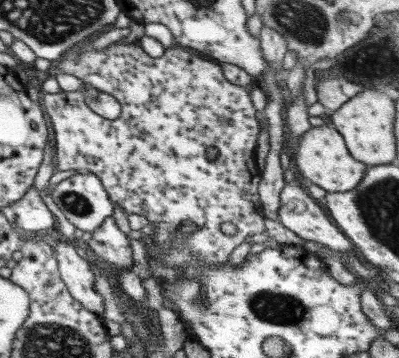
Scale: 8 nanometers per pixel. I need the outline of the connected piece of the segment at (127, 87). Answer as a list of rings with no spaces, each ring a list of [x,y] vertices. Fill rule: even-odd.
[[[122,40],[117,41],[114,44],[108,45],[105,49],[101,51],[93,51],[91,47],[87,47],[86,51],[82,51],[78,55],[78,59],[74,59],[72,53],[64,54],[62,56],[62,61],[60,61],[56,67],[61,69],[62,73],[73,75],[82,81],[82,87],[94,87],[96,90],[103,91],[112,95],[114,99],[120,105],[120,113],[116,119],[109,121],[104,119],[104,117],[99,117],[96,113],[93,113],[84,104],[82,91],[72,91],[72,92],[58,92],[51,97],[42,97],[40,99],[41,110],[44,111],[43,115],[48,117],[50,125],[52,125],[52,131],[54,132],[54,149],[56,149],[56,169],[57,171],[66,171],[68,169],[76,169],[77,171],[86,171],[93,173],[100,179],[102,187],[106,194],[108,194],[108,199],[114,203],[120,205],[120,208],[128,214],[136,214],[145,217],[149,222],[154,224],[154,232],[149,237],[149,242],[154,245],[156,253],[158,255],[166,255],[170,249],[172,249],[172,243],[177,237],[182,237],[182,245],[184,259],[180,259],[176,263],[174,268],[177,271],[177,275],[194,275],[192,270],[193,262],[198,266],[220,266],[221,264],[228,262],[228,255],[234,247],[238,247],[240,243],[248,237],[248,235],[254,235],[256,233],[264,233],[264,219],[265,217],[261,212],[261,205],[258,197],[258,182],[260,181],[261,170],[258,169],[256,165],[255,149],[256,149],[256,138],[259,134],[259,127],[255,117],[255,109],[252,105],[251,99],[249,97],[249,90],[246,87],[238,87],[234,83],[228,83],[228,80],[222,75],[222,70],[220,69],[219,63],[215,63],[210,59],[202,56],[196,56],[191,51],[184,48],[178,47],[173,44],[171,48],[163,51],[161,57],[148,57],[144,54],[144,51],[136,43],[128,43],[122,45]],[[206,147],[215,147],[217,151],[217,157],[214,160],[209,160],[206,157],[205,149]],[[184,223],[194,223],[196,228],[194,232],[180,236],[177,233],[179,224]],[[220,223],[232,223],[236,233],[232,236],[225,236],[224,233],[220,232]]]

